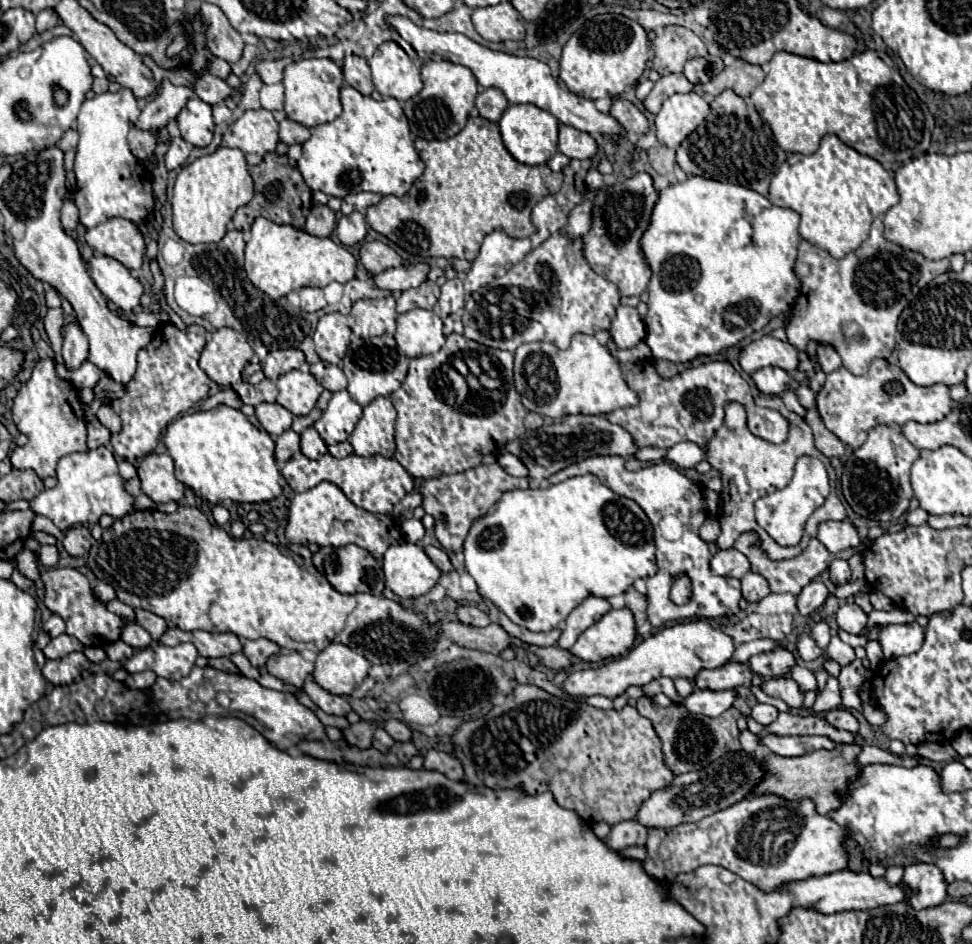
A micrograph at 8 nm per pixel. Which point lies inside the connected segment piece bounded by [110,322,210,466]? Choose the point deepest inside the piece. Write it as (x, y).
(168, 381)

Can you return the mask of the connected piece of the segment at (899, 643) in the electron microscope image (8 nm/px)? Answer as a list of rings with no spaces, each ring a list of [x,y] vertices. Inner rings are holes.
[[[888,624],[880,630],[878,642],[882,646],[884,658],[898,658],[904,654],[914,654],[924,642],[924,628],[914,624]]]

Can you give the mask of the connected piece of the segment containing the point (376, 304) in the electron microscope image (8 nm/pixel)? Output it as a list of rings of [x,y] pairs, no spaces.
[[[378,298],[378,300],[358,300],[352,306],[349,317],[352,319],[353,333],[363,339],[394,334],[396,330],[396,310],[394,298]]]

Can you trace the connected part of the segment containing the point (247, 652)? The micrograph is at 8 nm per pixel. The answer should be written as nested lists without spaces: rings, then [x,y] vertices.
[[[258,638],[258,640],[248,640],[244,642],[244,656],[256,666],[256,668],[264,668],[266,666],[266,660],[272,656],[272,654],[280,654],[282,648],[276,646],[272,640],[266,640],[266,638]]]

